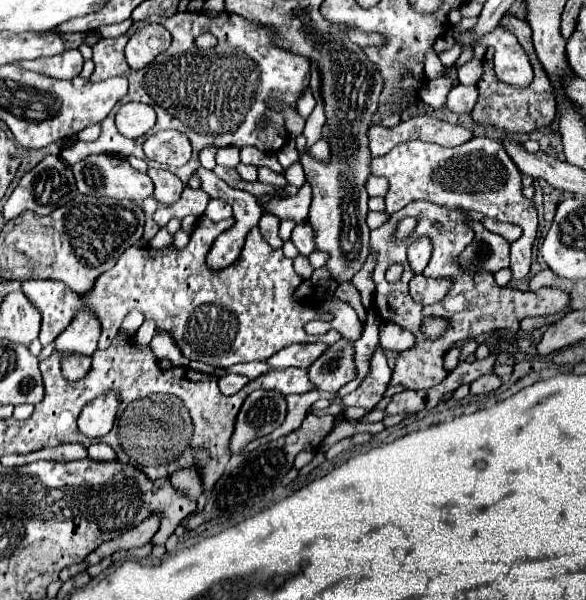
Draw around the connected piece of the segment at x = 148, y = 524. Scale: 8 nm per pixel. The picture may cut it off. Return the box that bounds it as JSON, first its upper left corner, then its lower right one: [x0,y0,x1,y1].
[85,515,159,565]

